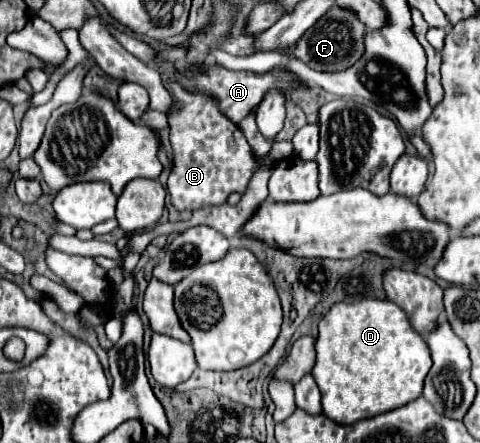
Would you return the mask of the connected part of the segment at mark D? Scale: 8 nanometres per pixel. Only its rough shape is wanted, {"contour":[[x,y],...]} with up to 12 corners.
{"contour":[[389,300],[337,302],[311,370],[353,424],[421,396],[425,340]]}

